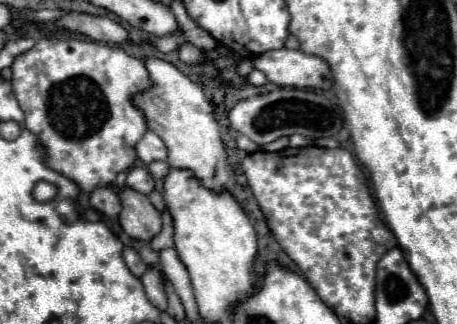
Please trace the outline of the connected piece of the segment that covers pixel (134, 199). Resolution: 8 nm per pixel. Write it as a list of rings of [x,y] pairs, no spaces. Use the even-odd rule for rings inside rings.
[[[122,187],[118,189],[118,197],[122,203],[122,211],[120,211],[120,227],[122,231],[132,237],[132,239],[140,239],[140,241],[150,241],[152,237],[156,237],[162,229],[162,215],[152,207],[152,203],[148,201],[146,195],[130,189],[130,187]]]

